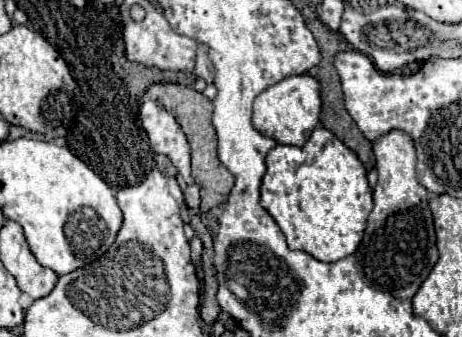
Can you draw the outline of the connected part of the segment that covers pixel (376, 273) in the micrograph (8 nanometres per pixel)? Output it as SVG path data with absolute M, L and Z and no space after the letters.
M390 130L374 142L378 186L374 188L374 208L368 216L366 234L356 250L356 258L368 286L396 294L396 298L412 298L430 270L438 262L436 232L432 212L428 208L428 192L416 180L414 138L404 130Z

